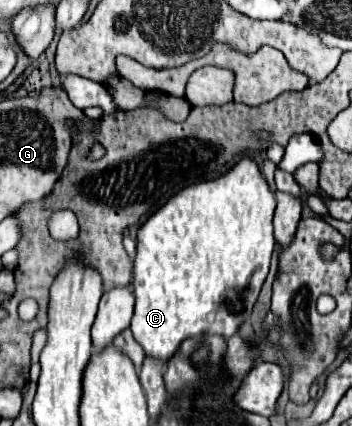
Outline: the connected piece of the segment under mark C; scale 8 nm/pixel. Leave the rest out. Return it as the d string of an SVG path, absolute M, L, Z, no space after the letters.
M244 157L240 159L228 173L224 173L222 177L214 179L214 181L202 181L196 185L190 185L186 189L182 189L178 195L170 197L166 205L162 205L138 231L138 249L136 249L136 257L134 257L134 297L136 297L136 305L134 305L134 317L132 317L132 325L130 331L134 333L134 339L142 345L144 353L152 359L158 359L162 363L168 363L174 353L178 351L178 347L182 345L184 339L190 337L200 337L200 335L220 335L224 339L230 339L232 335L238 333L240 325L244 321L250 319L252 315L252 307L258 299L258 293L262 289L262 283L268 275L270 269L270 259L272 259L272 251L274 251L274 235L272 235L272 215L274 215L274 207L276 207L276 199L274 193L270 191L266 179L262 177L258 165Z

